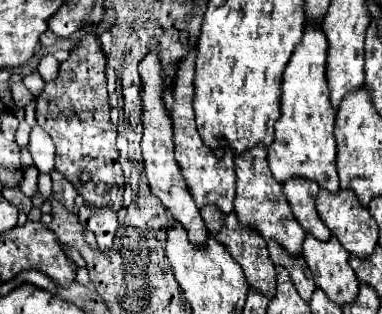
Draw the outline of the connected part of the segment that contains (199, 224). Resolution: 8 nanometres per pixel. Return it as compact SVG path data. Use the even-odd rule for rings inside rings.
M154 48L150 54L146 54L146 58L140 62L138 66L140 78L142 78L142 90L140 90L140 98L142 98L142 158L144 158L144 168L146 168L146 176L152 188L152 194L160 198L160 202L168 208L168 212L174 216L174 220L178 220L190 240L194 244L204 244L208 230L206 224L200 216L200 210L196 208L194 198L190 196L188 184L180 172L178 162L174 160L174 142L172 142L172 120L168 116L168 110L164 106L164 92L166 92L166 82L162 78L162 66L160 66L160 56L158 50Z

